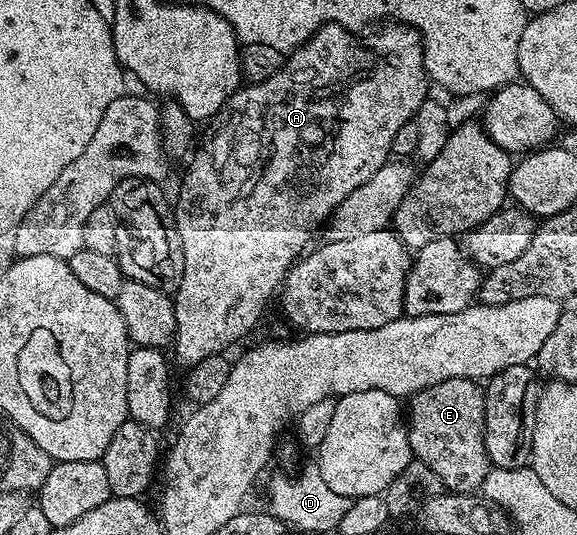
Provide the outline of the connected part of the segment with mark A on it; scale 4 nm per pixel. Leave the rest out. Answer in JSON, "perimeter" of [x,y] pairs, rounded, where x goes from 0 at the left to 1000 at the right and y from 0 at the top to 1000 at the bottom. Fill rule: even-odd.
{"perimeter":[[[570,41],[556,50],[536,77],[496,103],[490,125],[473,142],[466,142],[466,150],[438,153],[409,168],[406,179],[393,189],[383,219],[371,230],[373,245],[347,269],[345,282],[341,273],[329,290],[331,305],[317,325],[317,342],[310,348],[310,364],[303,370],[303,394],[300,393],[307,441],[314,441],[317,473],[317,520],[310,527],[310,540],[300,551],[307,591],[300,656],[303,654],[303,669],[317,688],[340,684],[348,673],[355,673],[355,665],[393,658],[406,639],[418,637],[447,606],[463,563],[475,550],[478,555],[506,497],[534,465],[532,450],[537,449],[539,436],[553,421],[555,428],[572,409],[574,398],[588,387],[591,374],[598,374],[598,366],[605,366],[605,359],[626,351],[626,344],[633,344],[640,329],[646,329],[646,321],[671,308],[679,293],[678,271],[683,269],[685,256],[697,247],[698,234],[711,221],[714,226],[724,215],[730,194],[742,189],[744,148],[733,118],[737,79],[724,54],[697,45],[664,45],[652,56],[657,58],[640,65],[638,71],[622,71],[629,67],[617,67],[582,41]]]}

